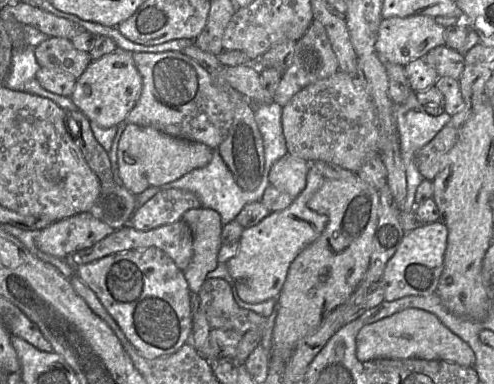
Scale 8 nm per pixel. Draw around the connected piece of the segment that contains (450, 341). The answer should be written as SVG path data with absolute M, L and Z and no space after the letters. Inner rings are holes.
M408 308L363 326L356 336L356 357L362 363L375 359L423 359L445 360L464 367L473 367L476 360L471 347L449 330L435 314L418 308Z

